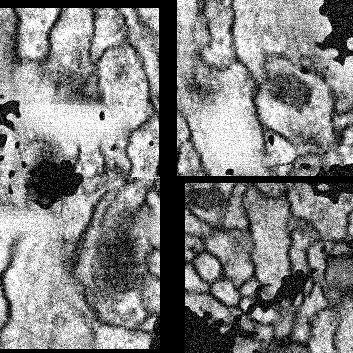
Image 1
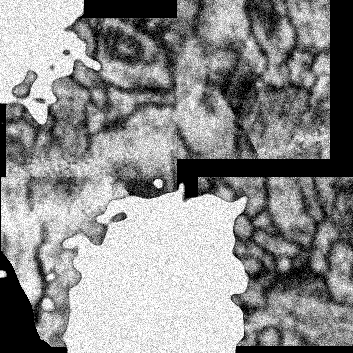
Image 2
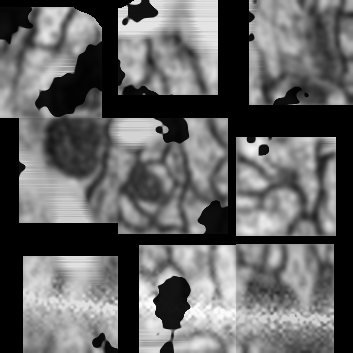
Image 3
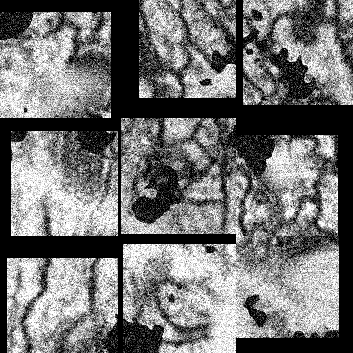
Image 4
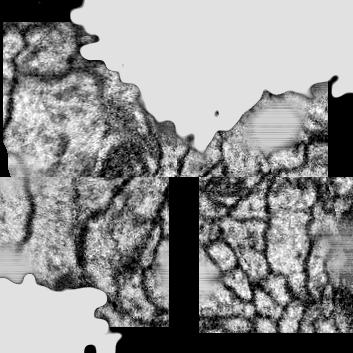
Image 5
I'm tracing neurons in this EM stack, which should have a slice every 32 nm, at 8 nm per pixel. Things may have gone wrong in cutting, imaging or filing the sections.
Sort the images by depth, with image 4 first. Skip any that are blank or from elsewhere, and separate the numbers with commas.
4, 5, 3, 1, 2

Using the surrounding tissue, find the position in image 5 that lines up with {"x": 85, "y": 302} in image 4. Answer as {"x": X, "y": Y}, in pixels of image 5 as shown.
{"x": 72, "y": 256}

